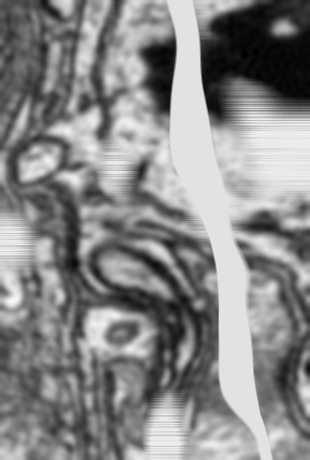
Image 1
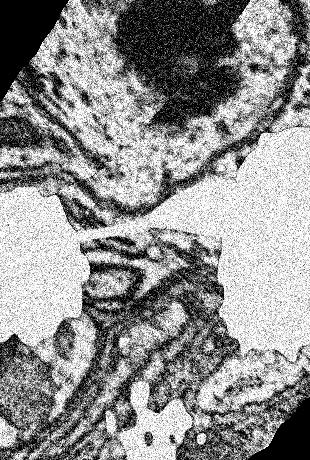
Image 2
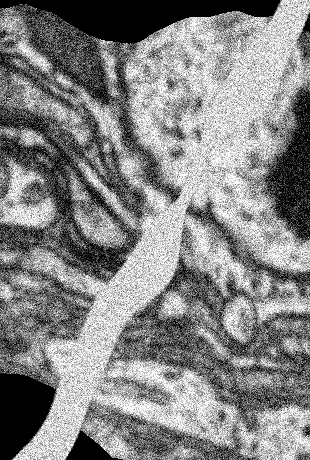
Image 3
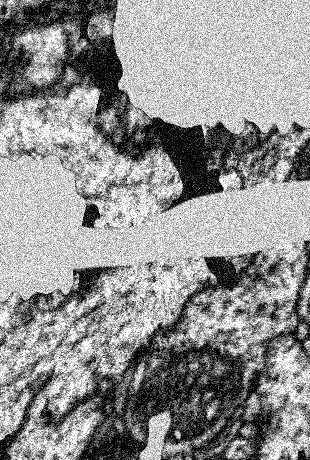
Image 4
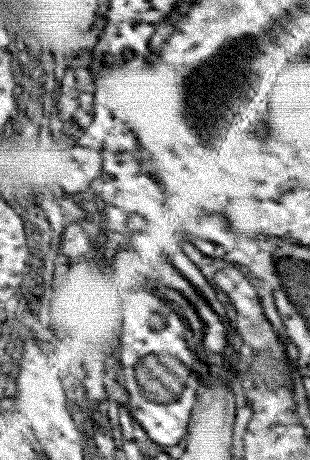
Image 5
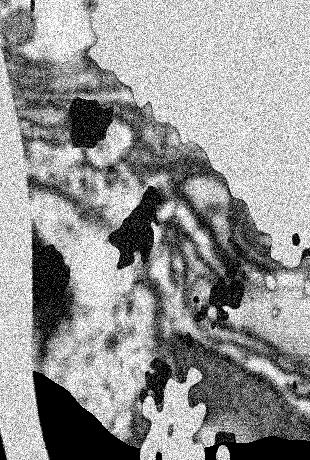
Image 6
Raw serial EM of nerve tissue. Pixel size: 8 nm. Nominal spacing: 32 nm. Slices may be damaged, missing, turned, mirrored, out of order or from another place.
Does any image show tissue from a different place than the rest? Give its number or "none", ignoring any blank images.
4

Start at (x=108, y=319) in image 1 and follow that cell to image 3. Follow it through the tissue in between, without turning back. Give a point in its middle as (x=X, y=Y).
(x=25, y=202)

